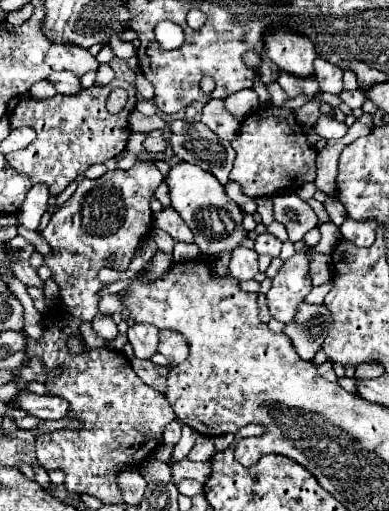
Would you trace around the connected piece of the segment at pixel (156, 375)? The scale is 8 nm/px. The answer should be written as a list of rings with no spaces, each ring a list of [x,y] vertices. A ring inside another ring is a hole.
[[[133,358],[131,366],[135,370],[135,374],[151,388],[157,388],[159,392],[165,390],[167,384],[167,374],[169,374],[169,366],[157,366],[151,360],[141,360],[141,358]]]

